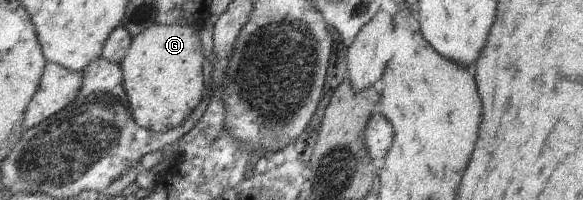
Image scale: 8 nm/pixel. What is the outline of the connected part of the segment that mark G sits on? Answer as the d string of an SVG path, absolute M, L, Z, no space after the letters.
M157 22L134 37L127 56L120 62L133 116L147 130L162 133L175 129L199 106L205 90L205 55L198 32L189 25Z

